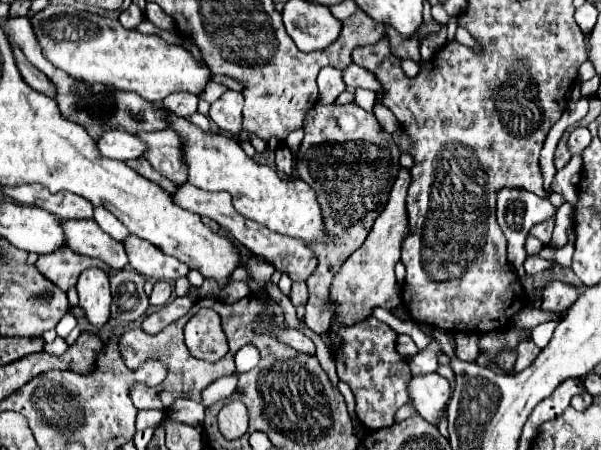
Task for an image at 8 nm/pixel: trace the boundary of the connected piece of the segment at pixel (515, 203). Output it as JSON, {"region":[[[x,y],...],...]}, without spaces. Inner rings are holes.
{"region":[[[503,189],[497,195],[497,221],[507,237],[507,253],[509,253],[509,263],[515,269],[517,275],[525,275],[523,271],[523,259],[527,259],[525,253],[525,237],[529,235],[529,229],[541,221],[553,219],[557,209],[549,203],[549,199],[537,197],[535,193],[529,193],[525,189]]]}

